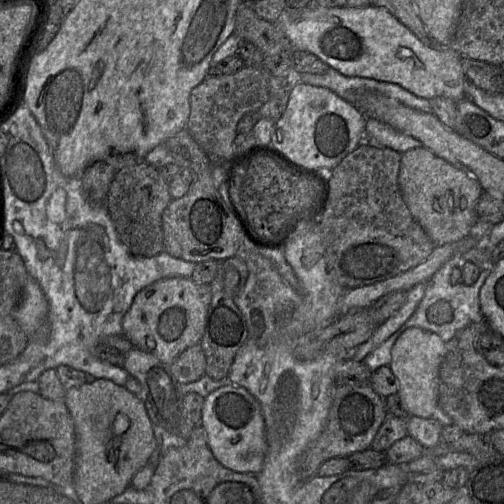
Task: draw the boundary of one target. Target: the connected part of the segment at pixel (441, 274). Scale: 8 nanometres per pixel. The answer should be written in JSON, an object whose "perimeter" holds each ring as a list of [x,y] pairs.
{"perimeter":[[[477,220],[471,228],[469,235],[455,242],[455,253],[426,283],[425,294],[413,315],[395,333],[364,358],[363,362],[372,372],[381,366],[390,365],[392,360],[391,349],[394,343],[401,333],[410,327],[423,328],[436,333],[446,343],[451,340],[459,330],[471,323],[484,320],[480,307],[479,293],[481,286],[491,273],[495,263],[491,260],[491,264],[488,267],[481,268],[478,279],[472,285],[465,285],[463,283],[452,284],[450,282],[450,275],[454,267],[461,265],[463,261],[462,255],[471,248],[480,245],[478,242],[481,241],[482,238],[487,238],[489,236],[492,227],[493,224],[489,222]]]}

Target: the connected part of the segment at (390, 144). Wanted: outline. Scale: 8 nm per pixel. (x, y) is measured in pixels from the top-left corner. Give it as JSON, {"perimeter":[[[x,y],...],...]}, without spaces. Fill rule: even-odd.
{"perimeter":[[[367,118],[363,143],[376,147],[390,148],[400,154],[414,148],[423,147],[422,143],[414,137],[373,118]]]}

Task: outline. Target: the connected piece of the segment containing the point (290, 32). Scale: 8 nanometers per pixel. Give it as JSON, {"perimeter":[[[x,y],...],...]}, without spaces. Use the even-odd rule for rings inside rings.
{"perimeter":[[[373,4],[364,7],[322,7],[318,6],[299,16],[284,15],[277,21],[294,50],[314,54],[329,67],[349,77],[363,77],[398,84],[412,94],[431,100],[446,97],[458,104],[467,98],[465,85],[467,77],[463,68],[463,55],[452,46],[433,49],[419,40],[407,27],[399,22],[386,8]]]}

